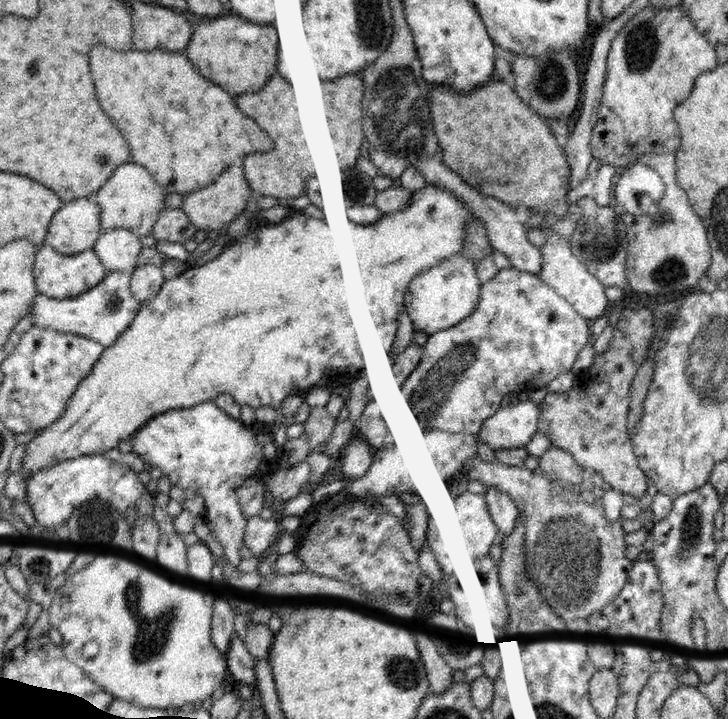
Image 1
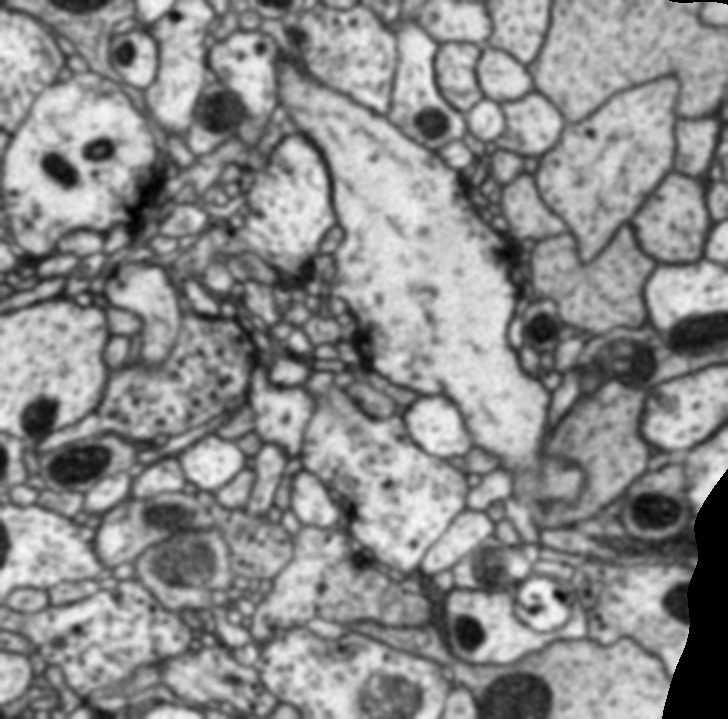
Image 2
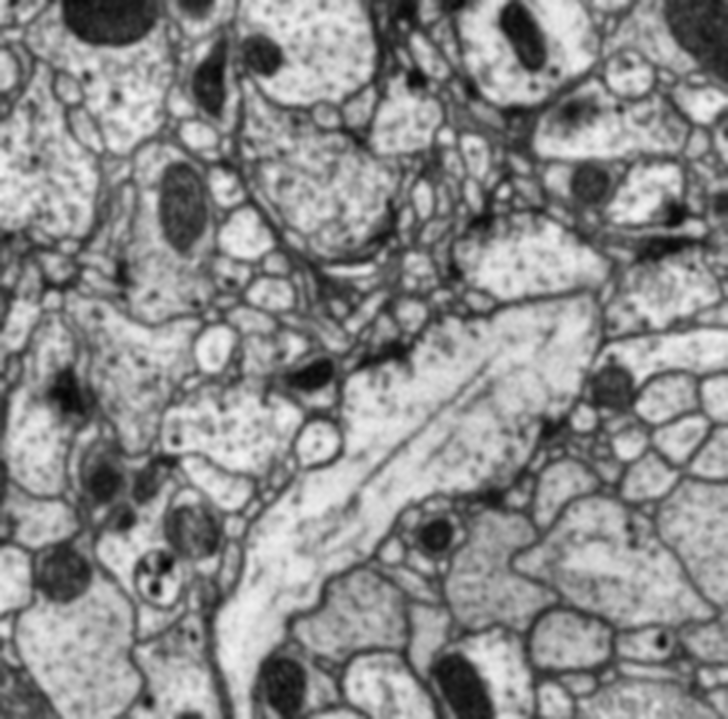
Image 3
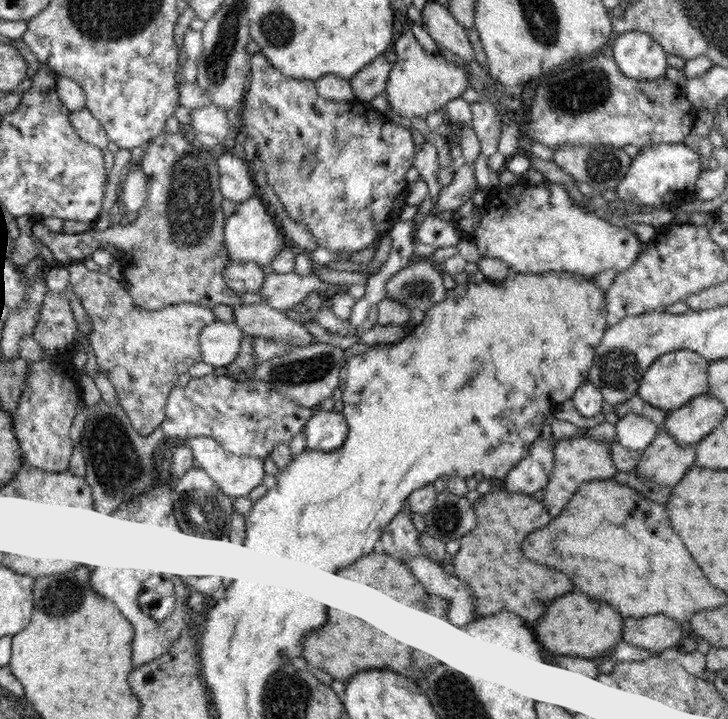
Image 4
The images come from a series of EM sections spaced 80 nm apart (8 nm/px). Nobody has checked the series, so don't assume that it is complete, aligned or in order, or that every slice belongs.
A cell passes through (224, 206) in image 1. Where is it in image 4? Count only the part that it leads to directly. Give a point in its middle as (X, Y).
(581, 459)

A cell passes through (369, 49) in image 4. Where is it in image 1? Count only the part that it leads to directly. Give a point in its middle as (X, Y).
(350, 682)

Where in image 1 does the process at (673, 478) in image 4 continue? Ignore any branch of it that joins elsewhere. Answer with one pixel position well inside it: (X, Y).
(129, 198)

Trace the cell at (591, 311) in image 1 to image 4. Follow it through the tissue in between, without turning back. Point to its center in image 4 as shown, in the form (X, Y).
(236, 475)

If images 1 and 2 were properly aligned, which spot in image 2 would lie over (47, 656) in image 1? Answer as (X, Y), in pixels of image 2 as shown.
(42, 74)

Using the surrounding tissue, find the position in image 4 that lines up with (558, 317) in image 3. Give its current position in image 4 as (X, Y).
(565, 289)

